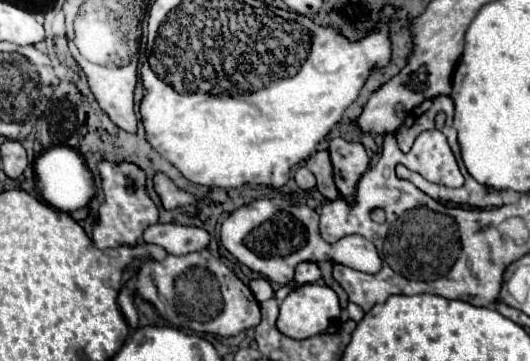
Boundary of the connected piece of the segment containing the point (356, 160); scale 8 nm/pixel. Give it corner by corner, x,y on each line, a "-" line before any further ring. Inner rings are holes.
344,138
330,140
330,156
334,164
335,185
348,204
354,204
356,180
369,168
370,159
362,142
346,142

